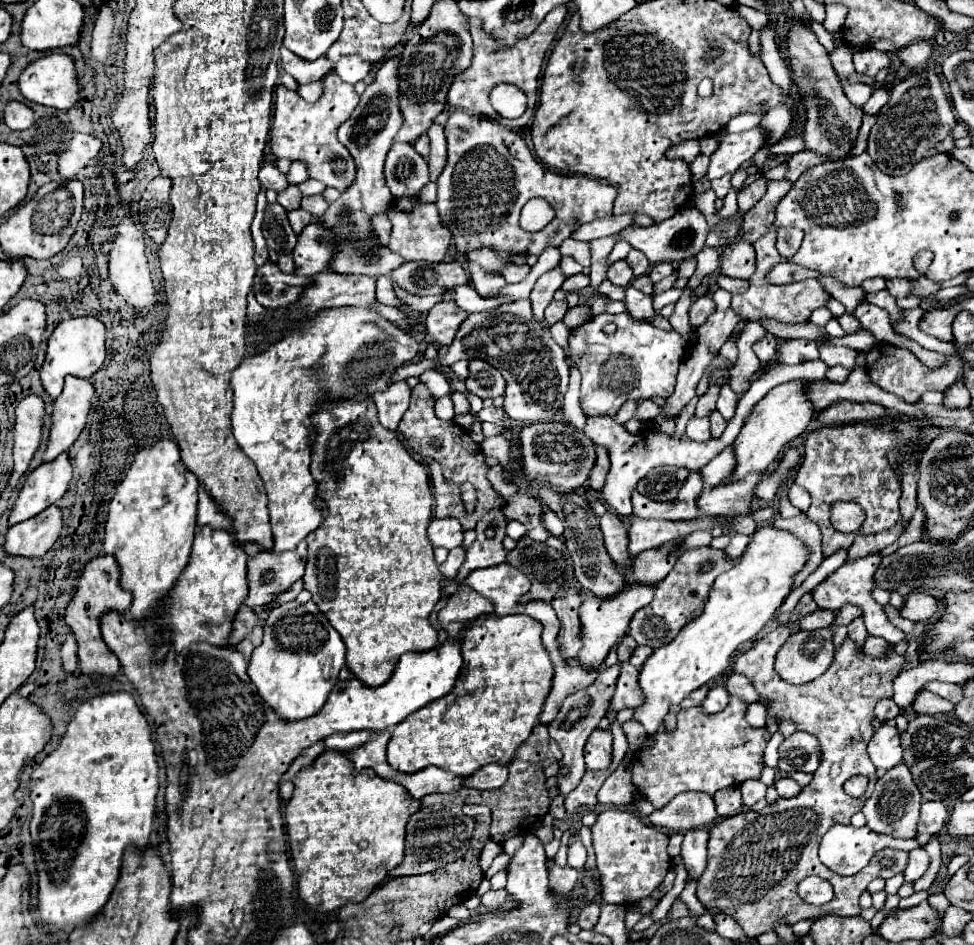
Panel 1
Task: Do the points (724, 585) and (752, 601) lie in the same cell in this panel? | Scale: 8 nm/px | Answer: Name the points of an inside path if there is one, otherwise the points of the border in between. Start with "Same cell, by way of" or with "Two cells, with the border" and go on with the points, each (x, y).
Same cell, by way of (738, 593)

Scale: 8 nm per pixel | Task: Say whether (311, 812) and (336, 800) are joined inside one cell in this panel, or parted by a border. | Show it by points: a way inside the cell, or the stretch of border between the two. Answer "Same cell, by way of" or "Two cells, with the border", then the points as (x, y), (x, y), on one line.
Same cell, by way of (311, 813), (330, 815)

